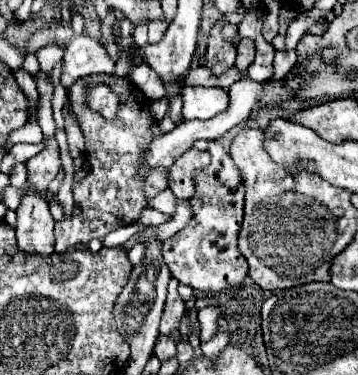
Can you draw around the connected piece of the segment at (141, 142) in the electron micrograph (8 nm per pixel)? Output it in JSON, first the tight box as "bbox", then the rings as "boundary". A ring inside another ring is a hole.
{"bbox":[54,74,168,254],"boundary":[[[92,74],[76,80],[68,90],[68,94],[70,94],[70,100],[74,102],[74,112],[80,118],[82,132],[86,138],[84,160],[88,162],[88,176],[72,188],[74,202],[80,204],[82,214],[66,216],[64,222],[58,222],[54,228],[54,236],[56,236],[54,248],[58,254],[66,252],[70,246],[76,246],[76,244],[86,246],[94,238],[104,240],[108,232],[132,224],[138,218],[140,210],[148,206],[146,198],[156,196],[158,192],[168,188],[168,172],[162,168],[152,168],[146,174],[146,182],[136,180],[136,170],[140,168],[142,154],[146,152],[150,142],[162,134],[140,92],[136,92],[124,78],[114,78],[110,74]],[[92,82],[104,82],[114,90],[114,94],[120,100],[116,118],[108,120],[108,118],[102,118],[98,112],[86,110],[84,86]]]}

